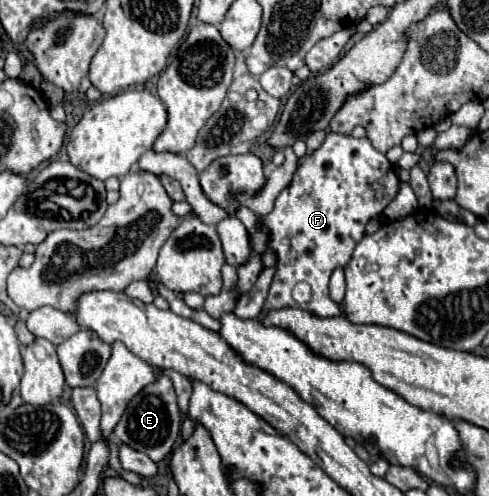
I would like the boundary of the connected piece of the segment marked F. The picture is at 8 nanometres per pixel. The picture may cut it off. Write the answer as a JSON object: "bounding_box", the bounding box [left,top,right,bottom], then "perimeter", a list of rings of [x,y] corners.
{"bounding_box":[257,132,399,316],"perimeter":[[[329,132],[323,146],[317,152],[299,158],[299,168],[291,184],[277,196],[273,212],[265,216],[265,222],[261,216],[257,218],[259,226],[261,224],[269,226],[271,248],[277,254],[277,274],[265,298],[263,312],[293,308],[296,301],[301,310],[307,310],[315,316],[343,316],[341,306],[329,298],[329,290],[327,290],[329,276],[335,268],[339,266],[343,268],[351,260],[353,248],[365,234],[367,220],[371,216],[379,216],[385,210],[385,206],[395,198],[397,190],[399,190],[399,178],[391,162],[385,158],[385,154],[375,150],[367,138],[353,138],[353,136],[341,136]]]}

